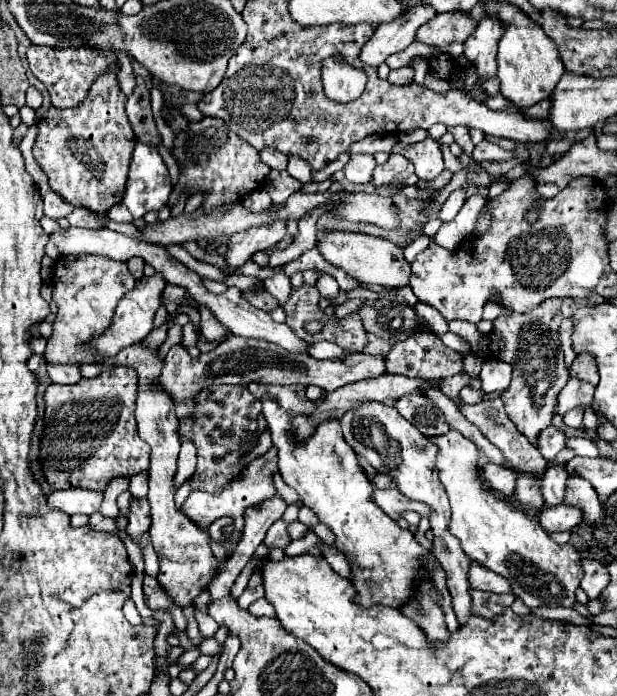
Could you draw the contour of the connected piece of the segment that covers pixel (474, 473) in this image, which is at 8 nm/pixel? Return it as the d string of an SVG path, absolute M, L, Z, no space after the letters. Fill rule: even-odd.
M452 429L446 435L434 437L432 443L438 445L436 467L452 507L448 529L454 537L458 537L462 551L486 569L506 577L512 591L524 601L526 607L574 607L576 589L584 575L580 567L580 553L570 543L554 543L536 521L528 519L524 513L512 509L482 489L478 447L462 437L462 433ZM550 581L558 581L558 595L548 593Z

